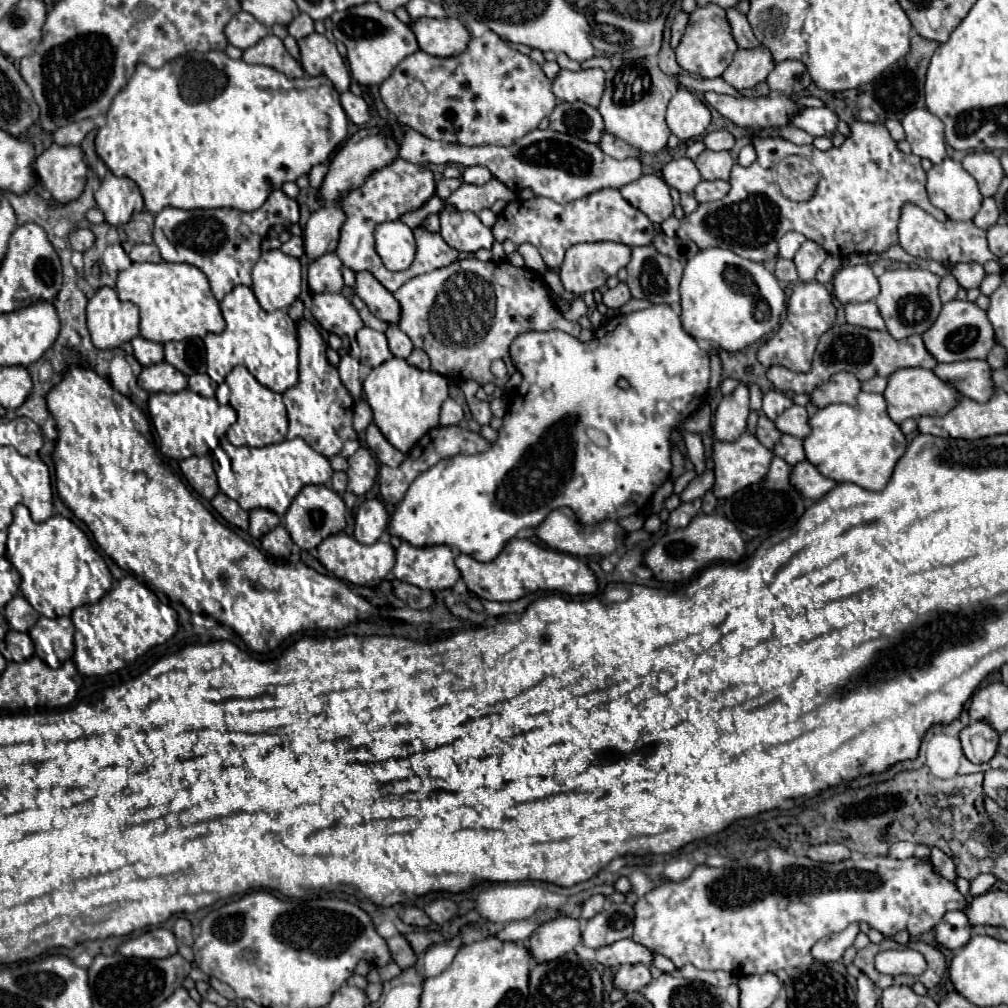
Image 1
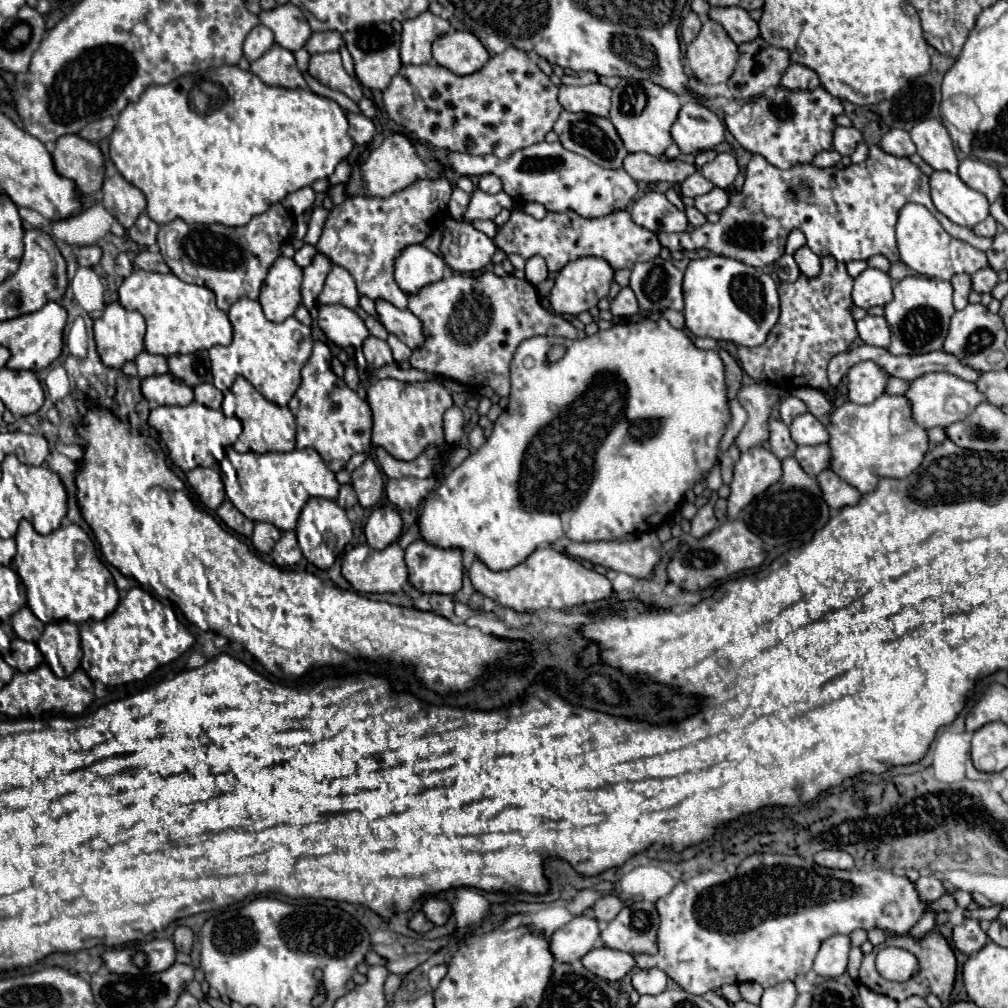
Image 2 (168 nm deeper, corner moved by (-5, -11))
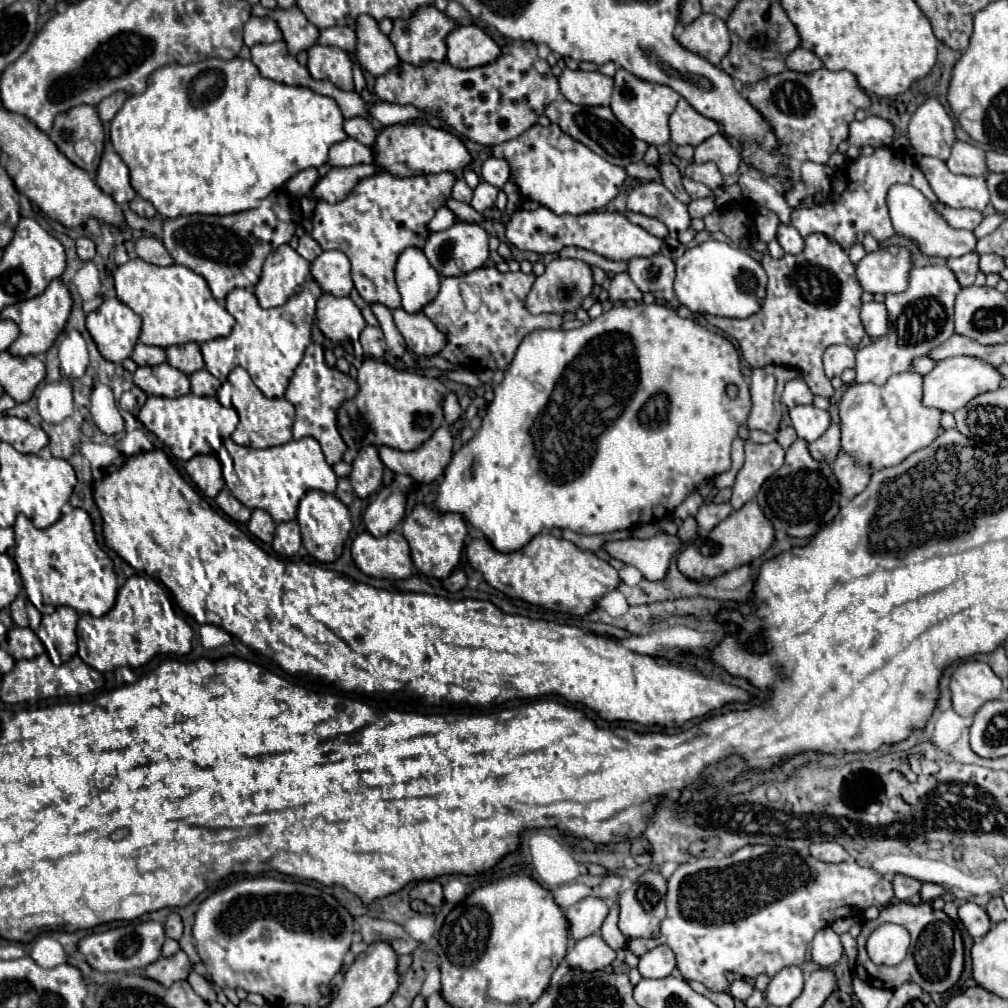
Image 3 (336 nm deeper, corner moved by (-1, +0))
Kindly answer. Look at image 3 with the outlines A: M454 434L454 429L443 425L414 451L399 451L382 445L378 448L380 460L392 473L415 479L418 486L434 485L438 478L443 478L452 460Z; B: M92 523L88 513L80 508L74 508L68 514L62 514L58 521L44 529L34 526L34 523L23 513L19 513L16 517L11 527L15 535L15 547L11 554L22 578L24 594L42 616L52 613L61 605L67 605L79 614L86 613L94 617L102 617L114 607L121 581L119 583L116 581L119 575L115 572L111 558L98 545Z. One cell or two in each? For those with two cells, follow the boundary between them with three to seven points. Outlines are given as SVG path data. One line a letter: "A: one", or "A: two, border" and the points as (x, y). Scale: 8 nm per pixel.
A: one
B: one

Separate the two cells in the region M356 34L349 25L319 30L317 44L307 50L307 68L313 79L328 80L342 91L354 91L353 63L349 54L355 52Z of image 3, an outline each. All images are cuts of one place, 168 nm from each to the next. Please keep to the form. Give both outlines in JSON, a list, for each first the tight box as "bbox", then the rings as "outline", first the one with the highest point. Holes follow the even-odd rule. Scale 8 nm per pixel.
[{"bbox":[317,25,356,54],"outline":[[[349,25],[328,27],[319,30],[317,44],[338,47],[347,54],[355,52],[356,34]]]},{"bbox":[307,44,354,91],"outline":[[[315,44],[307,50],[307,68],[313,79],[328,80],[342,91],[354,91],[353,63],[338,47]]]}]

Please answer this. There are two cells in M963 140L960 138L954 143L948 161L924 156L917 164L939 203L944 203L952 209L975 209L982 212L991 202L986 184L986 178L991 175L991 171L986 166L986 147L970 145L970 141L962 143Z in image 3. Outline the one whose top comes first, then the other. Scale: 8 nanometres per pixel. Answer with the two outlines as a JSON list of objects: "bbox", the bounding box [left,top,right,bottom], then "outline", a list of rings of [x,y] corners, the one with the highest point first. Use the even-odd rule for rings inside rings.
[{"bbox":[946,138,991,177],"outline":[[[960,138],[952,146],[951,154],[946,161],[950,172],[968,177],[984,177],[991,175],[991,171],[986,166],[986,147],[962,143]]]},{"bbox":[917,156,991,212],"outline":[[[924,156],[917,164],[939,203],[952,209],[982,212],[991,202],[986,178],[952,173],[946,162],[936,157]]]}]

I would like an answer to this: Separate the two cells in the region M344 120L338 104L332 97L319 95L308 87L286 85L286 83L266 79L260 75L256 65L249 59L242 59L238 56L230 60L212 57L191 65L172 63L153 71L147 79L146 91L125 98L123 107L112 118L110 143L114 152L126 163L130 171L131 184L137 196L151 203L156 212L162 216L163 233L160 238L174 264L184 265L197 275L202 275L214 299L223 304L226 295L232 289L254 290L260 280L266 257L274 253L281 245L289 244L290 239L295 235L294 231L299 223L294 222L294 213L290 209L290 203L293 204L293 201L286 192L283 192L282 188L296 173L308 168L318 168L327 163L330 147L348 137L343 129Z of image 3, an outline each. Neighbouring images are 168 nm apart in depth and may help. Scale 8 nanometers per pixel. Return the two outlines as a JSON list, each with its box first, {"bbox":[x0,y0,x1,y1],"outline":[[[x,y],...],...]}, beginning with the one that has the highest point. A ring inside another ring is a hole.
[{"bbox":[110,56,348,218],"outline":[[[238,56],[230,60],[212,57],[191,65],[172,63],[153,71],[147,79],[146,91],[125,98],[123,107],[112,118],[110,143],[114,152],[126,163],[130,171],[131,184],[137,196],[151,203],[162,218],[195,214],[228,215],[257,208],[262,199],[268,197],[272,192],[281,190],[284,184],[296,173],[308,168],[318,168],[327,163],[330,147],[348,137],[343,129],[344,120],[345,118],[342,116],[338,104],[332,97],[319,95],[308,87],[286,85],[286,83],[277,83],[272,79],[266,79],[266,77],[260,75],[256,65],[249,59],[242,59]]]},{"bbox":[161,190,299,304],"outline":[[[283,190],[270,193],[257,208],[228,215],[187,215],[163,218],[161,240],[174,264],[184,265],[197,275],[202,275],[210,291],[221,304],[232,289],[254,290],[264,260],[281,245],[289,244],[299,224],[294,222],[290,209],[292,199]]]}]

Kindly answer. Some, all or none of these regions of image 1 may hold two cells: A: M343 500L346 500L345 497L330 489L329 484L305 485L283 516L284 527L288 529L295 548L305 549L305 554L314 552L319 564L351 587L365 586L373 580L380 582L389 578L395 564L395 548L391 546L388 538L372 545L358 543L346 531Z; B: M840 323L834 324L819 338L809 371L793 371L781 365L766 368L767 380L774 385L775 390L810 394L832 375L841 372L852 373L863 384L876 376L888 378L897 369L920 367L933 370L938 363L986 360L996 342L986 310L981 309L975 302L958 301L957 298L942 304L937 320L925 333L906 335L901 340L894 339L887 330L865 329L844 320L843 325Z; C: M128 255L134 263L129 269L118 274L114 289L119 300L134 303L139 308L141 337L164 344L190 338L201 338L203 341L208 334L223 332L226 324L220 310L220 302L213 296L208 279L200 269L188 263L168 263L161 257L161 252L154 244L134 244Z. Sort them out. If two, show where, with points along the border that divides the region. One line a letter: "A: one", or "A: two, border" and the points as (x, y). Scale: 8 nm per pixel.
A: two, border (345, 531), (339, 531), (327, 536), (315, 548), (314, 552)
B: two, border (920, 334), (920, 339), (926, 350), (938, 362)
C: two, border (164, 260), (159, 262), (134, 262)

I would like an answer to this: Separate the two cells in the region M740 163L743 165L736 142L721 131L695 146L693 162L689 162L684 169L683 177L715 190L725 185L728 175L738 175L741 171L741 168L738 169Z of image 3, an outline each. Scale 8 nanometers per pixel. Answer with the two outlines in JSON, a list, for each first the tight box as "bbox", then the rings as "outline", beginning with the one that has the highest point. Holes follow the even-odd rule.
[{"bbox":[693,131,743,178],"outline":[[[722,131],[695,146],[693,162],[696,164],[714,163],[725,178],[732,173],[735,173],[734,176],[738,175],[741,171],[738,165],[740,163],[743,165],[741,152],[736,142]]]},{"bbox":[683,162,725,190],"outline":[[[689,162],[689,165],[684,169],[683,177],[689,177],[692,181],[703,183],[711,190],[725,185],[725,177],[714,163],[696,164]]]}]

